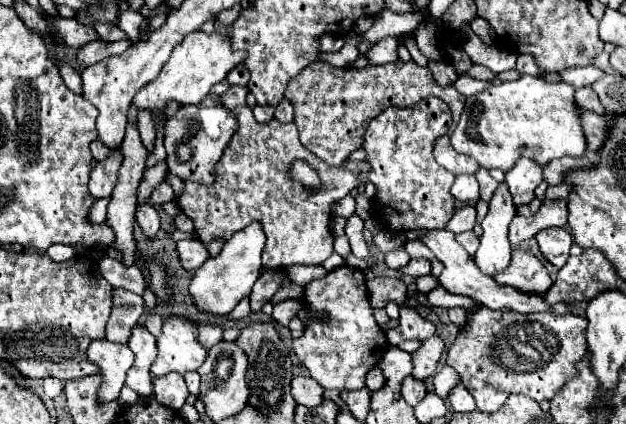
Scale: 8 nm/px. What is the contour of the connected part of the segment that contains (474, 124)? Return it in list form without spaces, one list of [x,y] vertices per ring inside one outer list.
[[[520,76],[514,82],[492,86],[486,92],[466,98],[462,118],[452,132],[454,150],[472,156],[482,168],[510,170],[522,156],[546,164],[560,156],[582,156],[586,138],[582,136],[574,88],[566,82],[546,84],[540,76]]]

